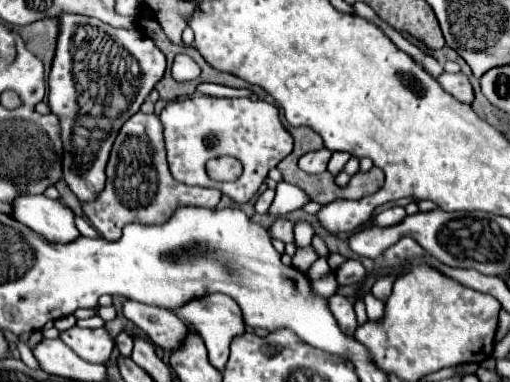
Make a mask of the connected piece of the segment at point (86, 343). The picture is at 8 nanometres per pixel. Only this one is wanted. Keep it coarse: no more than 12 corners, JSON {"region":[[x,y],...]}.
{"region":[[105,329],[61,331],[59,339],[89,363],[107,363],[115,341]]}

